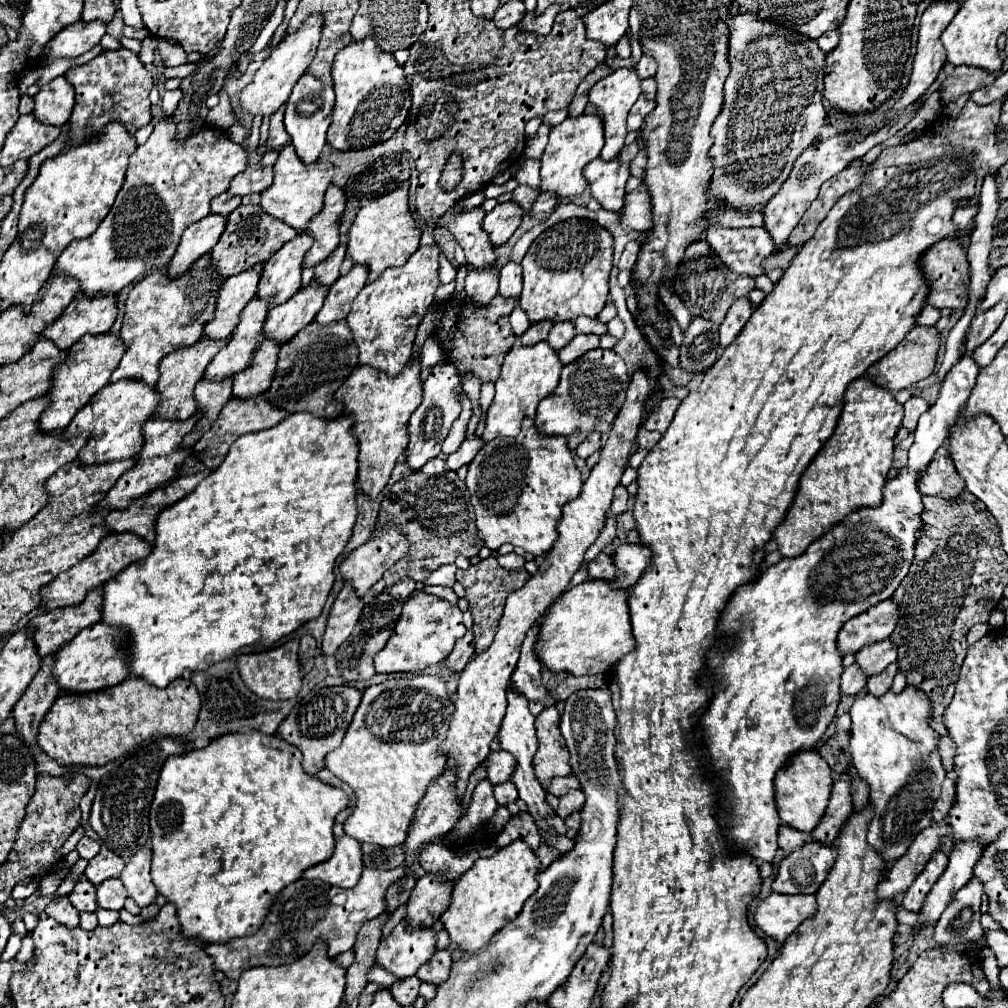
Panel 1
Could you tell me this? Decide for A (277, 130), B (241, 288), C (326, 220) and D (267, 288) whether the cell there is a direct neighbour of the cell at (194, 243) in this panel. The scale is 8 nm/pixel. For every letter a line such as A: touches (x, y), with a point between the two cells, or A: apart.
A: apart
B: apart
C: apart
D: apart

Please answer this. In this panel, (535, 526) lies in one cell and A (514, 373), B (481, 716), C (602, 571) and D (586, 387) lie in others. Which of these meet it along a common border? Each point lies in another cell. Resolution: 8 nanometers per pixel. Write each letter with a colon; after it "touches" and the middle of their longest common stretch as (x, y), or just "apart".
A: touches (515, 434)
B: touches (561, 517)
C: apart
D: touches (552, 435)

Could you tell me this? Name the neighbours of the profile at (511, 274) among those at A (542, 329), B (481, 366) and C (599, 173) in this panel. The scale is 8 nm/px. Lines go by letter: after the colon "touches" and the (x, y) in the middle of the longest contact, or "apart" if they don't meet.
A: apart
B: touches (507, 296)
C: apart

